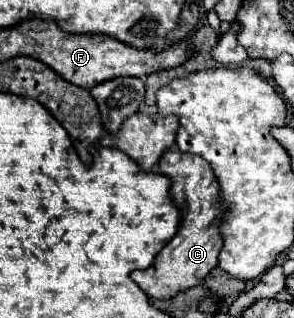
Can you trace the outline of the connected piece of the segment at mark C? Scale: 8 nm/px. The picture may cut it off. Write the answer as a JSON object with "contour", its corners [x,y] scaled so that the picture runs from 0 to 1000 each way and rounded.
{"contour":[[[585,465],[544,497],[537,541],[578,560],[578,610],[612,660],[612,717],[599,742],[537,792],[517,836],[497,849],[456,849],[442,874],[510,937],[571,943],[592,937],[605,918],[694,893],[701,868],[741,836],[741,792],[755,780],[741,679],[755,654],[741,623],[741,566],[721,528],[687,497],[619,484],[599,465]]]}

